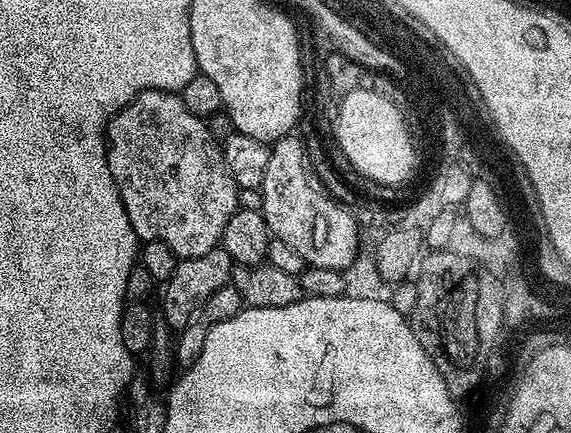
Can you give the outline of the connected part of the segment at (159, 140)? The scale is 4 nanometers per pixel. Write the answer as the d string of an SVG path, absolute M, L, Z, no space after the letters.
M146 90L138 94L108 124L108 165L118 186L126 214L141 241L166 242L178 258L198 258L214 250L224 239L226 222L240 207L240 188L224 161L221 141L212 137L205 121L190 114L179 95L162 90Z

